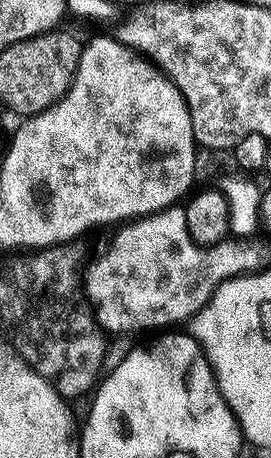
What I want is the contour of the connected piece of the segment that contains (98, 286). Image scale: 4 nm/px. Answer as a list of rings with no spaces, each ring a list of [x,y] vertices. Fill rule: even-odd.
[[[153,212],[150,216],[139,217],[138,223],[125,223],[119,229],[121,232],[113,238],[112,245],[89,266],[88,272],[86,268],[83,273],[84,295],[87,297],[89,305],[94,309],[95,319],[100,322],[109,320],[109,324],[106,324],[109,333],[138,334],[138,332],[146,331],[147,328],[164,330],[169,326],[179,325],[176,324],[179,320],[191,321],[202,307],[202,297],[212,296],[216,287],[223,280],[229,280],[232,276],[253,271],[252,252],[246,245],[239,244],[236,240],[224,240],[207,252],[206,249],[199,248],[192,241],[194,232],[188,226],[187,215],[168,215],[172,214]],[[136,224],[141,224],[144,228],[152,228],[153,240],[149,244],[147,234],[140,232],[140,228]]]

